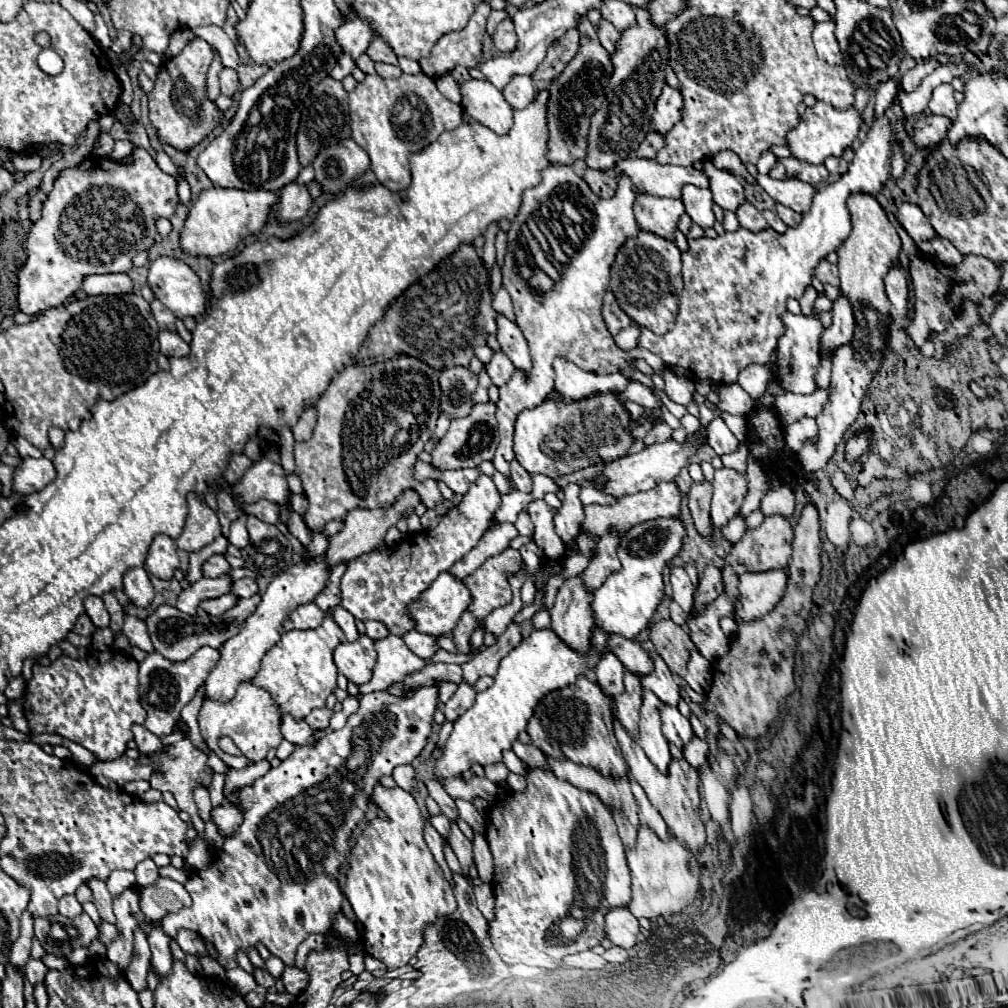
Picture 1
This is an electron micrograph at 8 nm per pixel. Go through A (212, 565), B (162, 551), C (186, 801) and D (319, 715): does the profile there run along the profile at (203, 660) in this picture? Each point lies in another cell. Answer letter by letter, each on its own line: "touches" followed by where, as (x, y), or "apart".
A: apart
B: apart
C: touches (171, 729)
D: apart

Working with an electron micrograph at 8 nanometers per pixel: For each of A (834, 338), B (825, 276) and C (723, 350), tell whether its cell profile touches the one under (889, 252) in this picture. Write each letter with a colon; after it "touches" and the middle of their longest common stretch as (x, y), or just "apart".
A: touches (851, 305)
B: touches (838, 274)
C: touches (849, 213)

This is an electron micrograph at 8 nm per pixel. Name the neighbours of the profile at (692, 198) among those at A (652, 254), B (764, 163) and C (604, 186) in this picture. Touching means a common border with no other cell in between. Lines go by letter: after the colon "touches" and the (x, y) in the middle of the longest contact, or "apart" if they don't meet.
A: apart
B: apart
C: apart

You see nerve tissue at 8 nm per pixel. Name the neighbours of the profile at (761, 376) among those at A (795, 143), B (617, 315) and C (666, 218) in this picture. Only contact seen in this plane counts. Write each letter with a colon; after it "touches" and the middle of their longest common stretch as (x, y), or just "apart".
A: apart
B: apart
C: apart

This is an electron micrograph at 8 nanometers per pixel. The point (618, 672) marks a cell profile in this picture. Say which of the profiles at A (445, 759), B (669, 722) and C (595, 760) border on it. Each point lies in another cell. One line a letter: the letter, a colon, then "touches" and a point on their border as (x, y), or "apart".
A: touches (597, 662)
B: apart
C: touches (601, 689)

